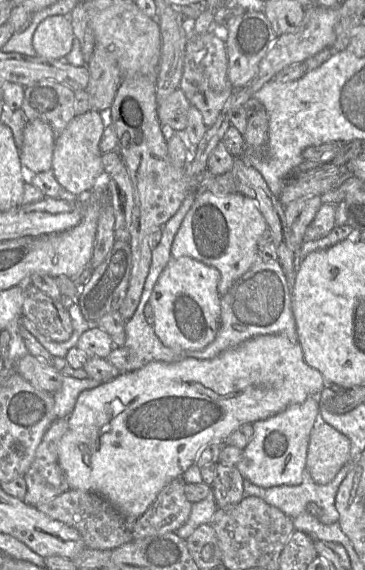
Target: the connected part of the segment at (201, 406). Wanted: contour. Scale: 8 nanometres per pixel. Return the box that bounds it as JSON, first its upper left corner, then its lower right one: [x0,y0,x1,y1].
[59,335,326,530]

